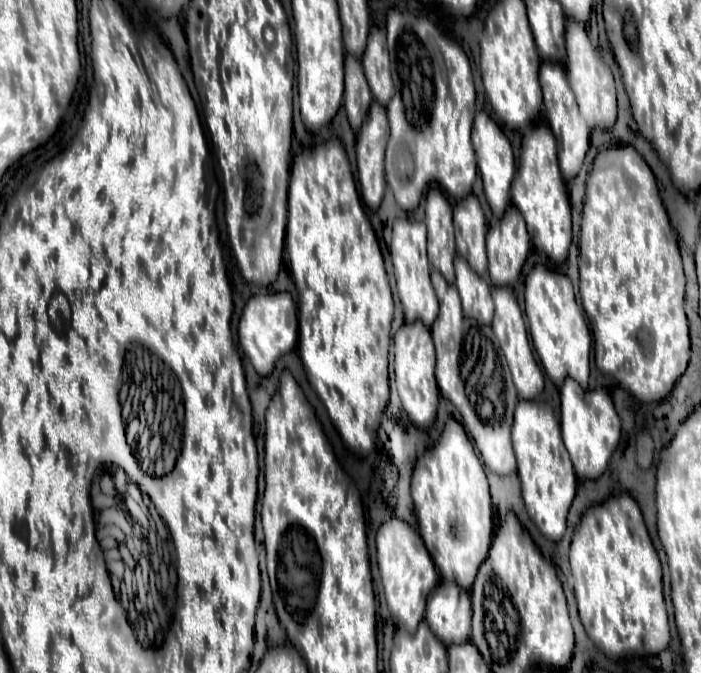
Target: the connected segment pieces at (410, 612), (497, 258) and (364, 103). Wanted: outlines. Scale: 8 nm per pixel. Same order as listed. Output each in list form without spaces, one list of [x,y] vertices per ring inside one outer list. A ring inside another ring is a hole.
[[[393,517],[379,527],[379,531],[377,531],[377,565],[379,565],[387,605],[395,619],[395,625],[405,627],[409,633],[415,633],[415,629],[425,613],[427,595],[437,585],[439,573],[435,569],[435,563],[431,561],[431,555],[427,553],[427,547],[423,545],[423,539],[407,521]]]
[[[509,205],[507,213],[499,221],[493,221],[487,231],[489,275],[495,287],[507,287],[517,281],[529,247],[531,239],[527,237],[523,217],[519,217],[515,205]]]
[[[345,57],[345,109],[351,127],[357,131],[363,117],[371,105],[371,89],[367,89],[367,79],[363,77],[363,67],[357,57]]]

